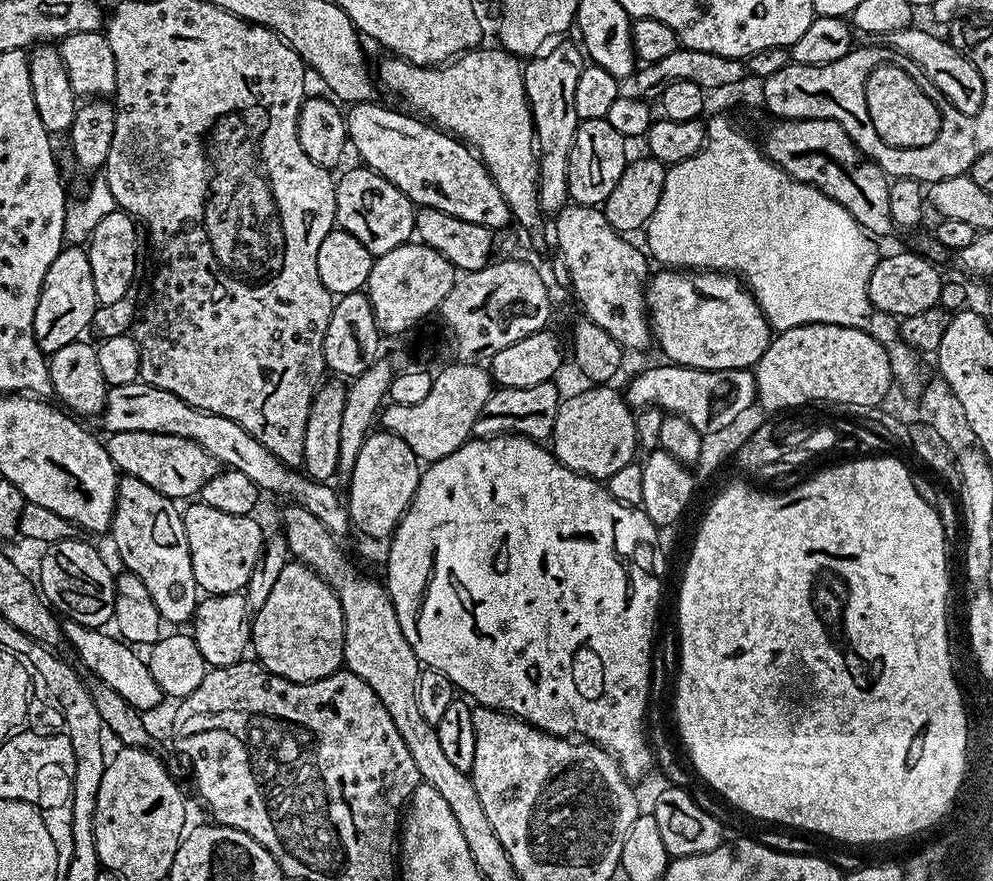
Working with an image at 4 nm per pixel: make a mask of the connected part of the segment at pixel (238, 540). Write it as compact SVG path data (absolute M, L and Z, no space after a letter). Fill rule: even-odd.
M199 502L189 503L188 506L188 509L183 509L182 515L197 589L210 596L243 593L250 582L254 562L258 562L258 554L264 549L265 529L260 529L255 515L226 514Z

